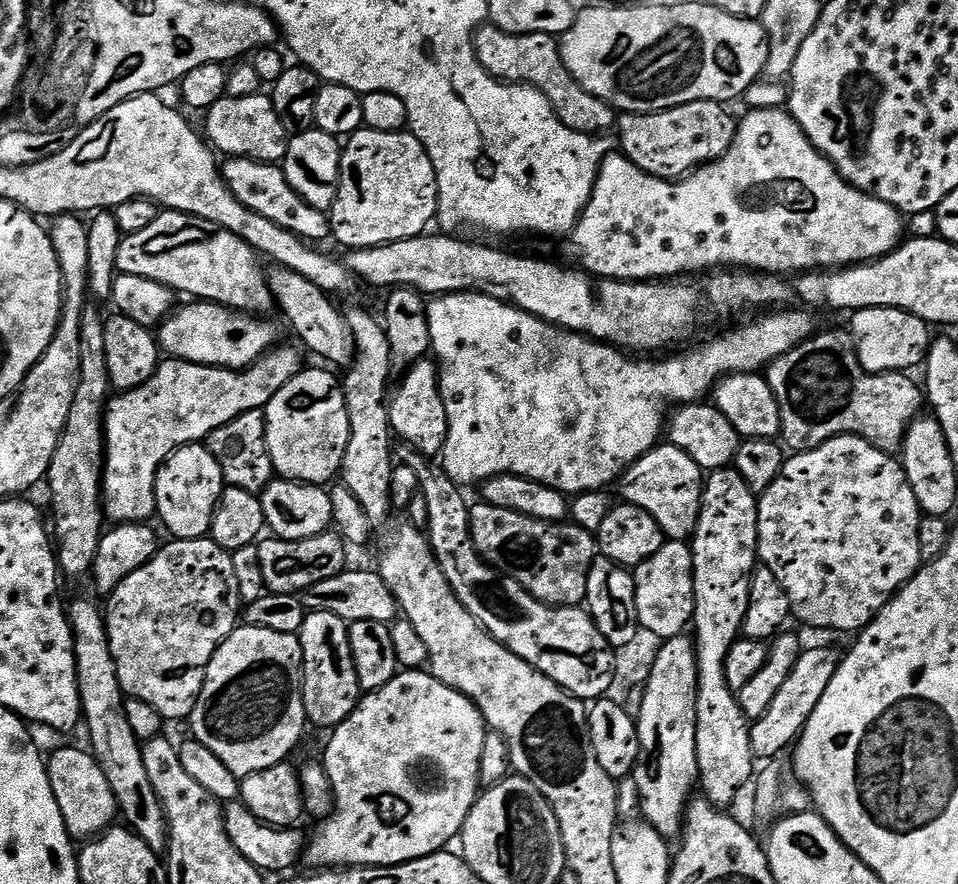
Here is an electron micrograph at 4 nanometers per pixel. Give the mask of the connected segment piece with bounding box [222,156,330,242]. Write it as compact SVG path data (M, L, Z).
M237 156L223 161L222 175L224 183L238 198L238 202L242 202L242 206L254 214L262 214L262 218L270 218L270 222L290 230L306 241L317 242L316 240L329 239L329 213L319 212L314 206L307 204L290 186L279 163L263 164L260 160L247 160L244 156Z

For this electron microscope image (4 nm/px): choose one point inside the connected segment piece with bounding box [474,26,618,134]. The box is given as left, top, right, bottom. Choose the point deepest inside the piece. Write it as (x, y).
(533, 59)

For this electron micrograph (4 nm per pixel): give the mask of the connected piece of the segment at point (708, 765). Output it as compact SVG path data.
M729 466L726 468L719 468L718 471L711 473L705 479L704 482L704 493L702 494L702 498L700 499L700 517L698 518L698 526L696 527L696 533L692 535L692 539L690 541L690 547L692 550L692 577L694 578L694 614L692 615L692 622L690 625L691 631L694 633L694 643L696 645L696 665L698 666L698 682L696 683L696 753L698 754L698 770L700 771L698 777L698 788L702 791L703 799L709 800L712 805L716 808L724 810L729 806L727 804L732 804L736 800L736 795L739 794L740 791L743 790L744 787L749 787L750 781L754 776L754 768L752 772L752 764L754 765L754 757L752 755L752 747L750 746L750 721L747 716L745 716L744 711L742 710L742 706L740 705L740 701L738 699L737 693L733 691L733 689L728 687L728 683L726 682L726 658L730 654L730 650L736 645L736 641L741 639L742 629L744 627L744 619L746 618L746 606L750 606L750 582L752 581L752 571L758 567L758 549L760 547L760 535L758 534L758 510L760 509L758 503L757 493L752 492L750 490L750 486L746 486L746 482L742 482L742 474L738 474L735 470L735 467Z

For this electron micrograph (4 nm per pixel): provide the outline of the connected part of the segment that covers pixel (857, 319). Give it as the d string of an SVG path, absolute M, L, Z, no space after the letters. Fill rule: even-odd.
M863 308L861 312L851 313L850 320L850 335L856 346L856 358L865 372L902 372L919 369L923 365L929 346L924 336L930 331L930 326L922 318L897 308Z

